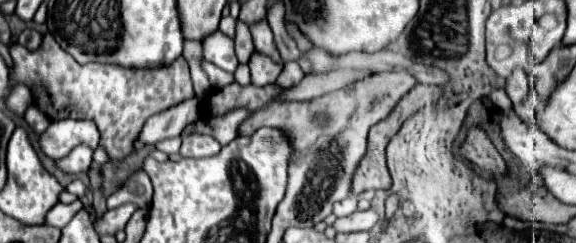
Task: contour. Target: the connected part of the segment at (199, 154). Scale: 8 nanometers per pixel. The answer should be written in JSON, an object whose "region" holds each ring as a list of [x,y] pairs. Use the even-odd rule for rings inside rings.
{"region":[[[189,134],[183,138],[181,154],[185,158],[205,158],[215,156],[221,150],[221,144],[209,134]]]}

